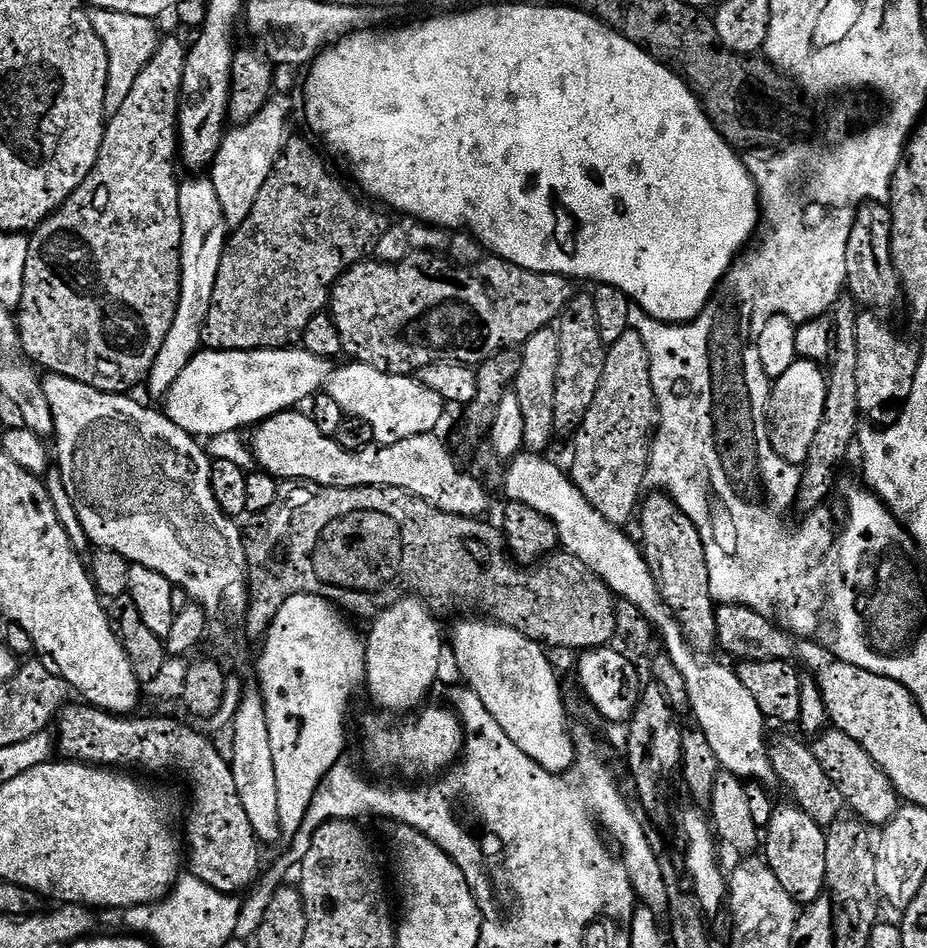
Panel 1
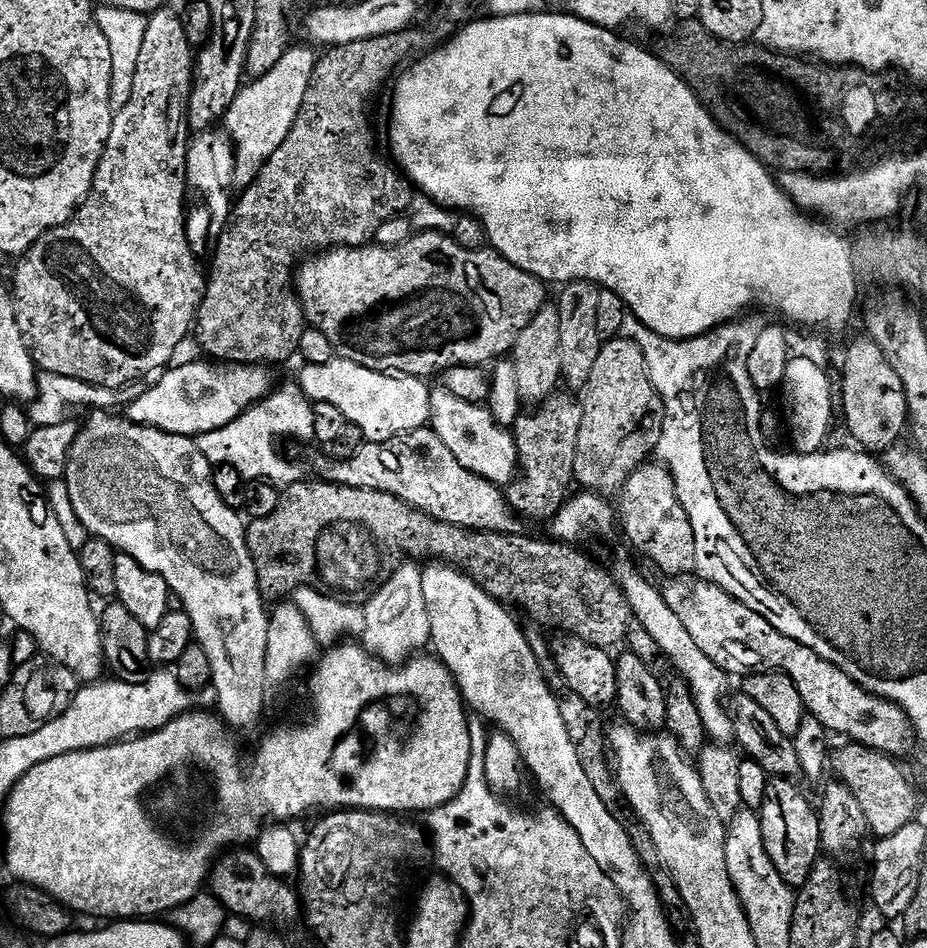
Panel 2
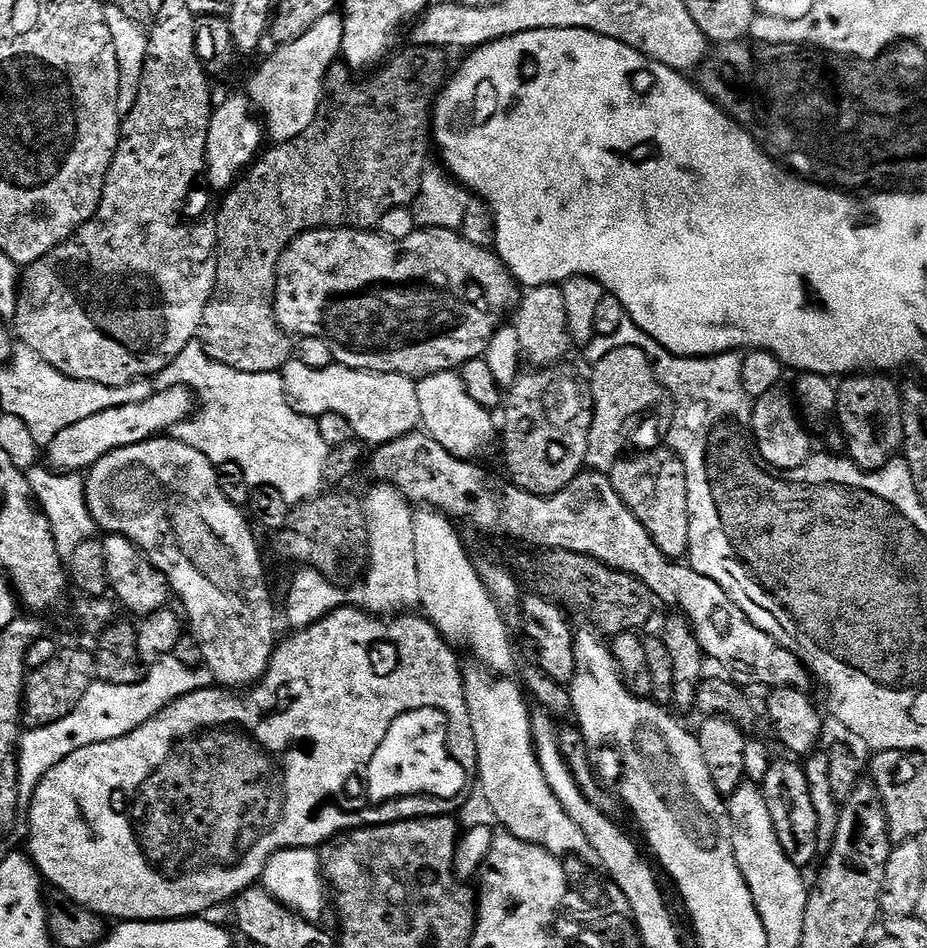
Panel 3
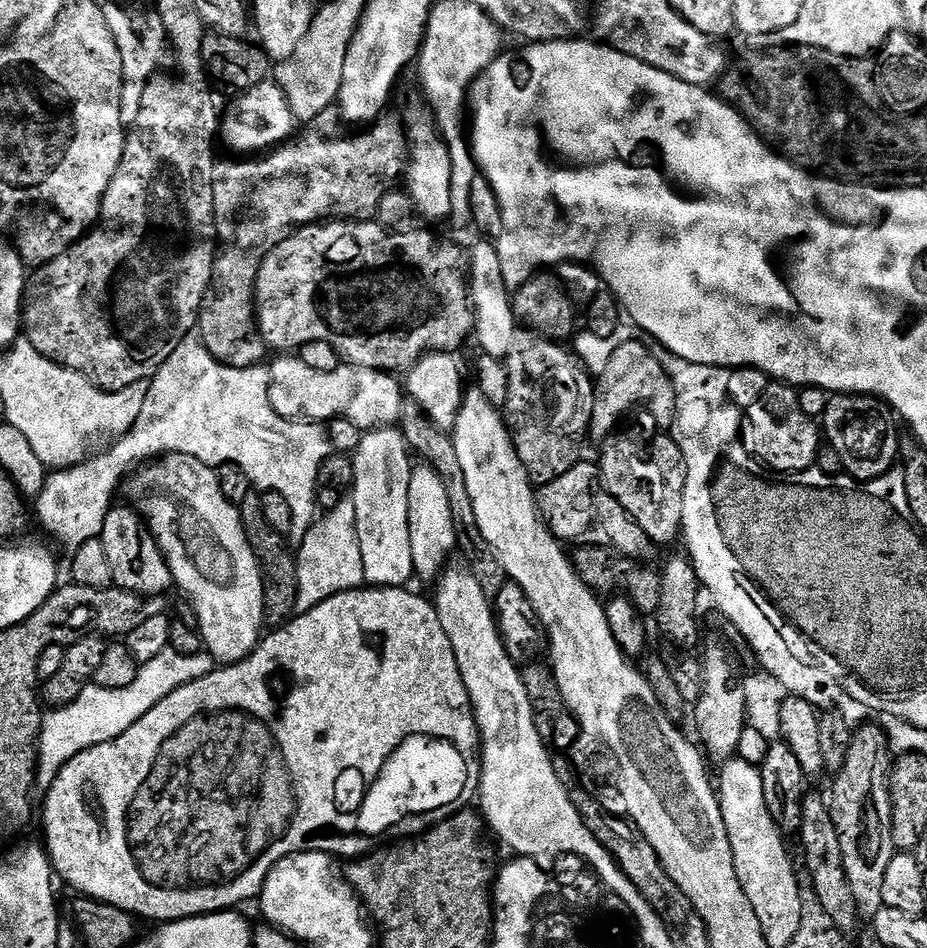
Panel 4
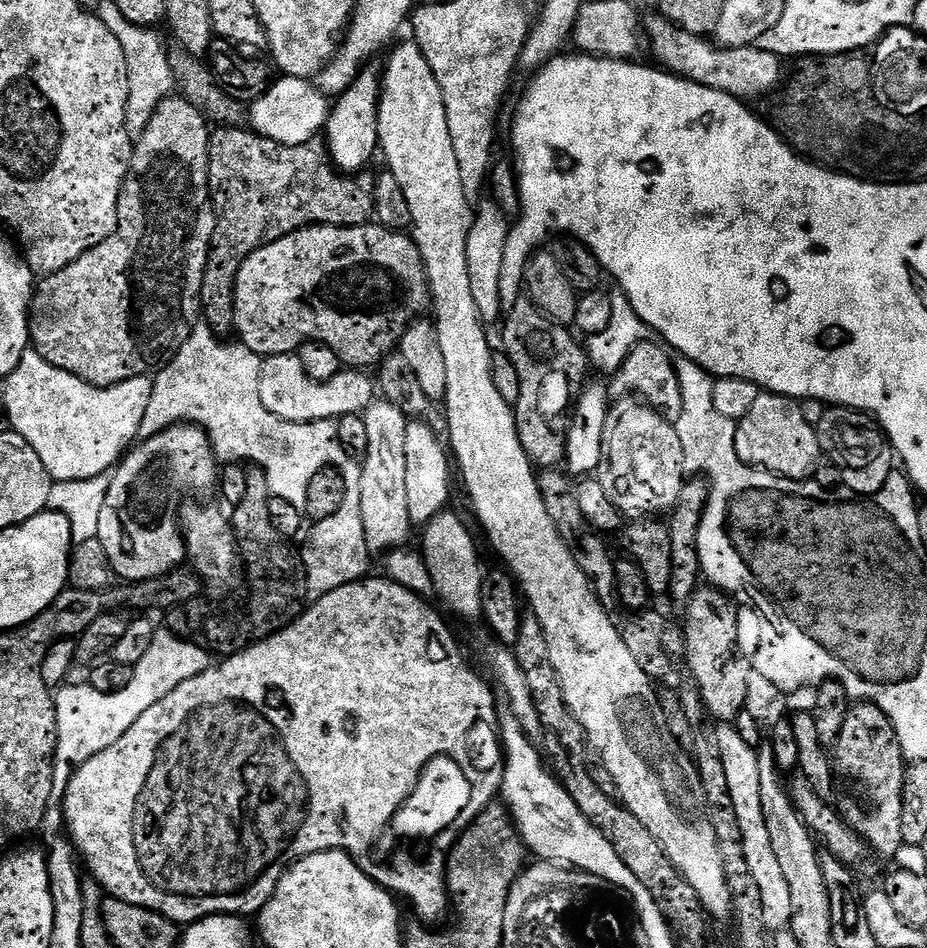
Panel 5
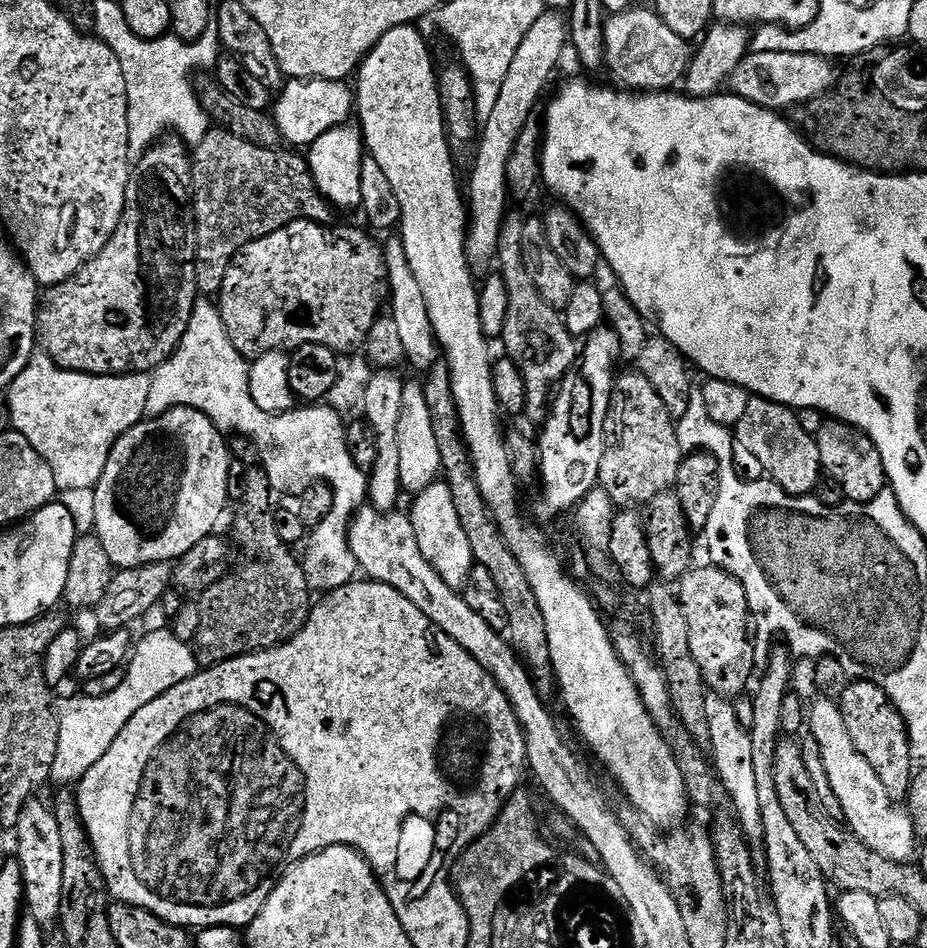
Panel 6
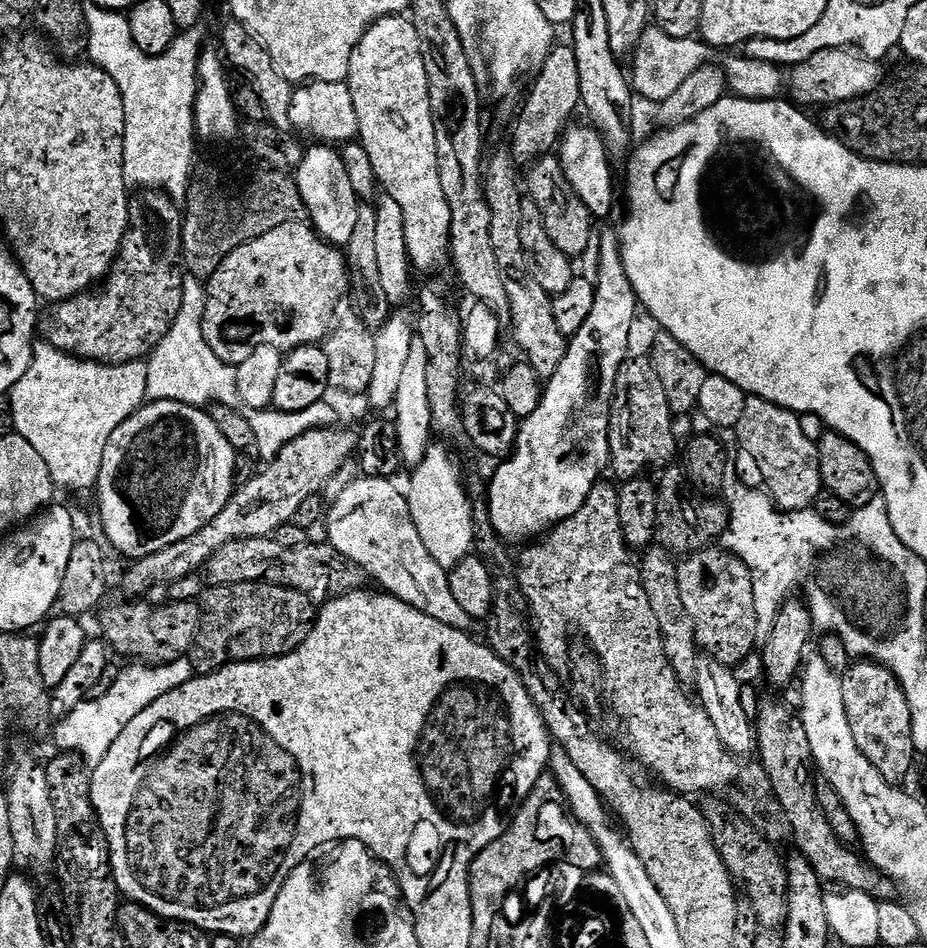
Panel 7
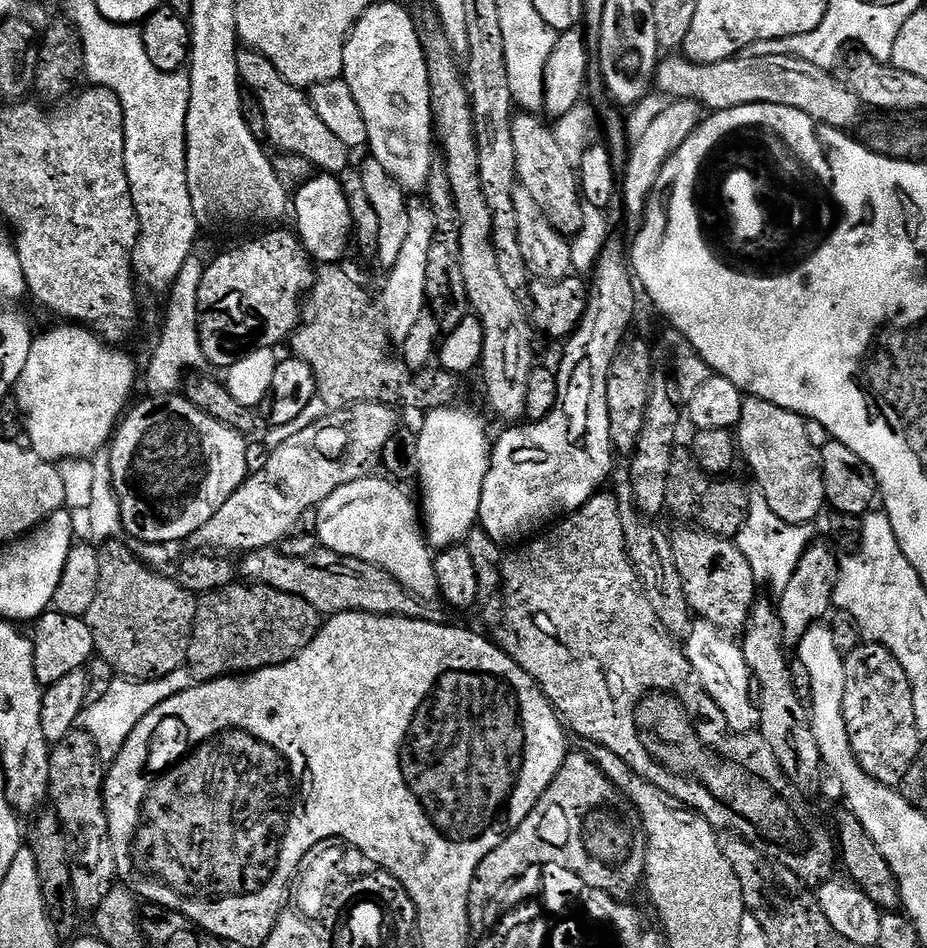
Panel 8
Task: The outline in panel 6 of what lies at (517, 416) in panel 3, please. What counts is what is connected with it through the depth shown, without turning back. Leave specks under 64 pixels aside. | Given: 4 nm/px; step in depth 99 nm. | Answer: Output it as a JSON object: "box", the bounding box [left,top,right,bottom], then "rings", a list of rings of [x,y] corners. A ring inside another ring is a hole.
{"box":[498,210,578,422],"rings":[[[515,210],[509,211],[502,226],[502,238],[498,238],[498,274],[506,282],[508,295],[502,343],[508,351],[505,352],[507,359],[514,361],[522,370],[522,378],[526,378],[526,416],[543,422],[548,418],[554,389],[572,371],[578,359],[578,340],[567,329],[565,317],[557,308],[550,306],[542,294],[538,294],[534,278],[530,278],[530,273],[526,271],[526,262],[522,258],[522,230],[525,223],[525,217],[520,217]]]}

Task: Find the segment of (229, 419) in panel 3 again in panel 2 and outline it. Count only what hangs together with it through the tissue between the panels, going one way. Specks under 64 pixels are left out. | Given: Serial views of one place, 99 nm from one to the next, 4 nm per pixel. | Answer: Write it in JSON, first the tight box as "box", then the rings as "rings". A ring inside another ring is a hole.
{"box":[195,383,314,486],"rings":[[[295,383],[277,387],[258,404],[245,410],[240,417],[218,430],[195,437],[198,450],[214,466],[234,466],[249,482],[267,482],[287,486],[301,479],[299,470],[280,453],[279,440],[309,440],[314,437],[313,401]],[[277,391],[277,392],[276,392]],[[276,392],[276,393],[275,393]]]}

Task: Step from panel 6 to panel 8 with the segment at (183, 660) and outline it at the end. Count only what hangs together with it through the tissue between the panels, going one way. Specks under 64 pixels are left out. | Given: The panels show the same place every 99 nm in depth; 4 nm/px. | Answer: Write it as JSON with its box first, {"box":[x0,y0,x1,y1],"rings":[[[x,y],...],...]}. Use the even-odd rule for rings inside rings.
{"box":[79,666,193,762],"rings":[[[184,666],[166,674],[159,680],[137,682],[127,678],[113,679],[103,689],[104,697],[96,701],[93,699],[81,712],[79,727],[88,732],[90,738],[94,738],[101,761],[111,762],[115,760],[124,743],[130,738],[134,726],[138,726],[138,722],[142,722],[142,718],[146,718],[146,714],[150,714],[150,710],[154,710],[154,706],[166,702],[166,698],[170,698],[174,694],[185,692],[187,688],[192,687],[193,683],[192,676]]]}

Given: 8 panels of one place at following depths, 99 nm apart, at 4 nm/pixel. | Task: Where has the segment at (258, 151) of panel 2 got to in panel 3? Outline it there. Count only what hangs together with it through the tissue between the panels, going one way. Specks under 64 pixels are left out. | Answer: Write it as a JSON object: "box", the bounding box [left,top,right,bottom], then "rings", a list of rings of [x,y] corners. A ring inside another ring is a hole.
{"box":[246,13,344,143],"rings":[[[339,13],[326,15],[292,43],[277,47],[276,52],[253,76],[246,94],[263,116],[267,137],[273,143],[292,141],[310,126],[323,100],[325,75],[341,55],[344,19]]]}

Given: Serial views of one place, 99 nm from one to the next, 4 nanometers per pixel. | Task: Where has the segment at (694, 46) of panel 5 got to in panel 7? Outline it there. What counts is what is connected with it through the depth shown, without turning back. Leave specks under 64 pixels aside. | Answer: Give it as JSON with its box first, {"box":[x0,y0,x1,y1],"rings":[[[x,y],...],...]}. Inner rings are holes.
{"box":[790,47,885,106],"rings":[[[840,47],[822,50],[814,54],[808,61],[796,65],[790,72],[790,92],[792,88],[791,99],[797,105],[808,106],[804,104],[828,104],[824,106],[839,106],[845,104],[848,100],[856,100],[860,96],[869,96],[877,88],[885,83],[884,64],[879,60],[869,60],[866,54],[855,47]]]}

